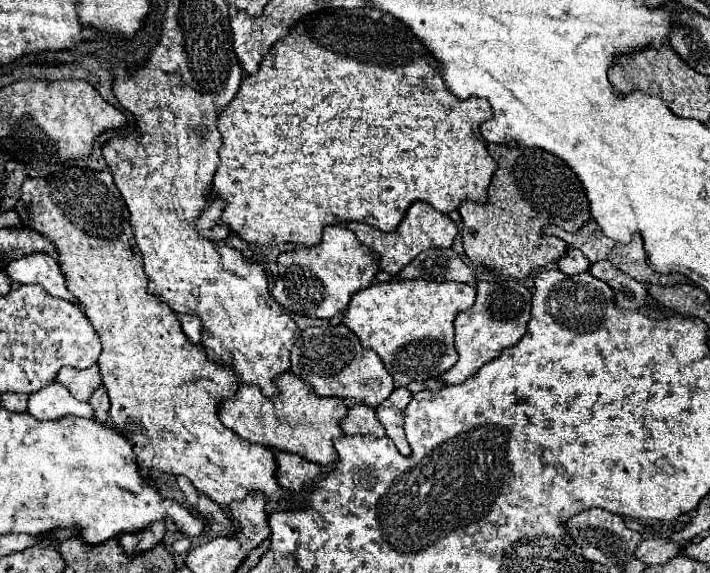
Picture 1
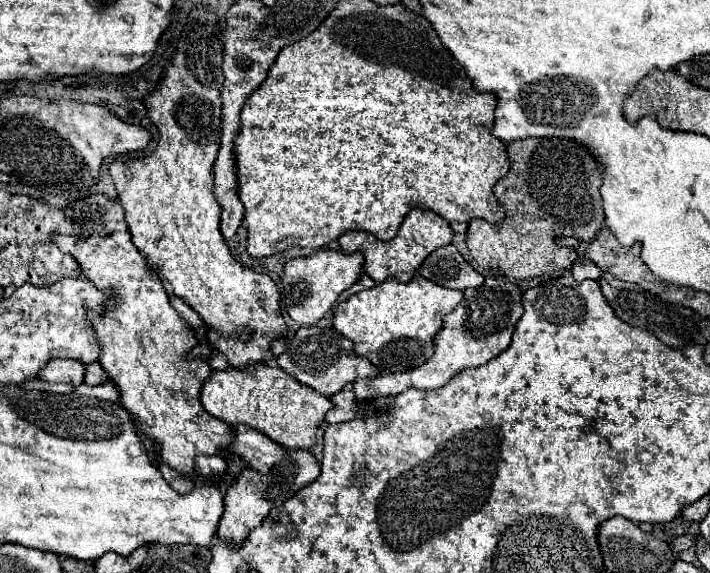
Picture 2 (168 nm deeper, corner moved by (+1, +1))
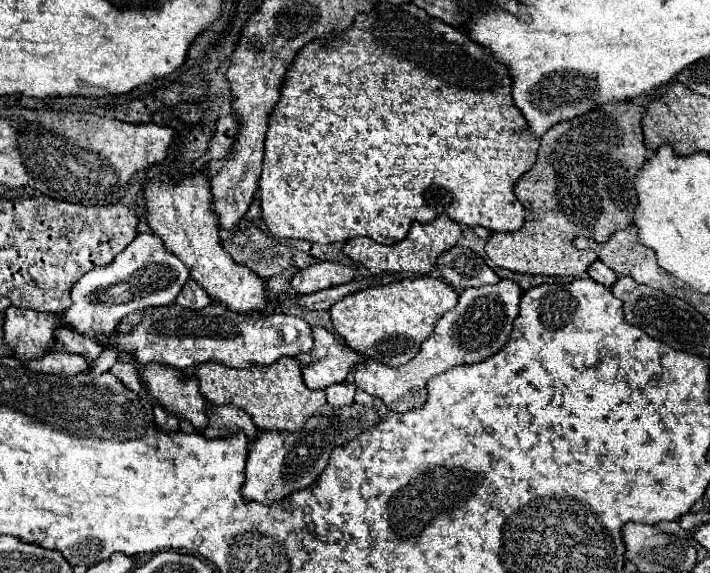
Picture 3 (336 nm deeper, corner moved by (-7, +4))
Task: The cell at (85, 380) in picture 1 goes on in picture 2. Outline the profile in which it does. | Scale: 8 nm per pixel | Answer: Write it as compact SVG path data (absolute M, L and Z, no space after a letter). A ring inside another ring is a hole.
M52 359L46 363L44 369L36 375L40 381L48 383L72 383L80 385L84 383L84 365L76 359Z

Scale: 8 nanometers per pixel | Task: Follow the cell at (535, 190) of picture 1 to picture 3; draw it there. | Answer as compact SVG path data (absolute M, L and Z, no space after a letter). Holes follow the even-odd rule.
M654 96L638 98L634 102L612 102L594 110L588 116L580 116L568 122L552 126L542 138L536 156L536 164L520 176L514 184L514 194L526 210L524 226L516 232L492 232L486 240L486 256L500 268L520 272L520 274L544 274L544 276L564 276L582 274L588 270L590 262L598 256L590 250L576 250L572 240L576 236L594 238L596 242L606 242L616 230L624 230L632 224L632 210L636 206L636 194L632 190L632 180L636 170L646 160L646 146L642 138L640 120L646 112L646 102Z

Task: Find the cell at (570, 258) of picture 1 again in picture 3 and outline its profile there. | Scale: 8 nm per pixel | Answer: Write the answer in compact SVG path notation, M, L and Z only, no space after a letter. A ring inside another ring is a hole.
M596 260L596 262L592 262L590 264L590 268L588 268L588 276L592 278L592 280L596 280L596 282L600 282L600 284L604 284L606 288L610 288L614 282L616 282L616 274L614 274L614 270L610 270L606 264L602 264L600 260Z

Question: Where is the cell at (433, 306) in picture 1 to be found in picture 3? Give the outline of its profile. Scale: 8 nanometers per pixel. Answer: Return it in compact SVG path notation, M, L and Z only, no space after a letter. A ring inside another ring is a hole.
M430 276L404 278L342 298L330 308L330 316L336 332L352 350L394 368L410 362L420 352L422 342L432 334L442 314L458 304L458 296L460 294L444 280Z

